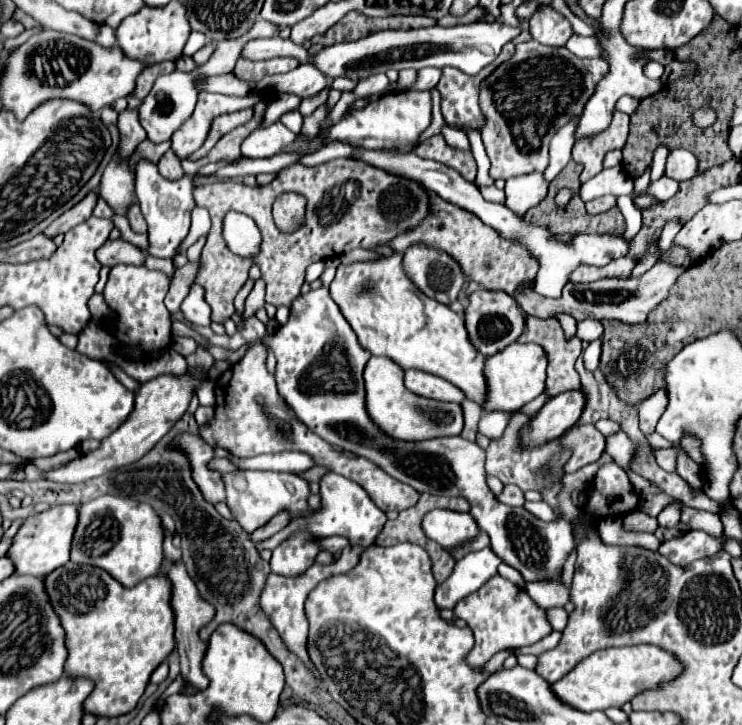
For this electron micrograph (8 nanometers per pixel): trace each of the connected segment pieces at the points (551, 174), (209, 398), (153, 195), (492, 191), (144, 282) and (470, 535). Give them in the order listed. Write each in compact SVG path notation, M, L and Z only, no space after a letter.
M571 117L551 139L549 145L549 165L544 171L545 179L551 182L569 163L571 149L575 143L575 131L579 125L579 117Z
M210 381L203 382L200 388L197 390L197 397L200 405L214 407L215 383Z
M141 161L137 165L137 179L135 179L135 195L137 203L141 205L143 217L149 225L149 247L147 253L153 257L175 257L179 245L189 233L189 217L191 209L195 207L193 201L195 181L193 177L183 177L181 181L163 181L157 171L157 165L149 165L149 161Z
M491 185L491 187L479 187L479 191L481 191L481 195L487 199L487 201L495 201L495 203L503 203L503 191L501 189L497 189L495 185Z
M115 265L109 273L109 281L105 285L103 291L103 299L107 303L107 307L117 315L115 323L113 323L113 337L119 341L121 351L129 353L131 349L139 349L139 353L149 355L149 353L157 353L161 349L167 349L171 345L171 315L163 303L165 295L169 289L169 277L163 271L151 271L145 265L137 267L137 265Z
M435 509L435 513L427 513L423 529L427 537L437 541L449 553L479 535L479 527L469 513L449 509Z

